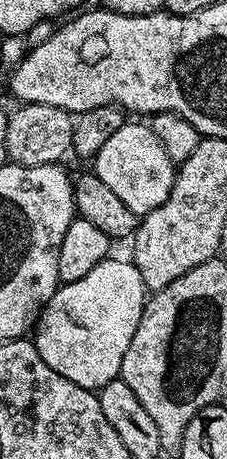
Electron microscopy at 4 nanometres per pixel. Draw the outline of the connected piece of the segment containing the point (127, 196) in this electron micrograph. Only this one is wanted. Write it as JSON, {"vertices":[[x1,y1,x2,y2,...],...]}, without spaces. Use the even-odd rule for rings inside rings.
{"vertices":[[143,120,124,121,123,126,109,136,93,157,93,172,135,215,153,212,169,196,177,177,177,163,165,152,165,144,157,140,150,125]]}

